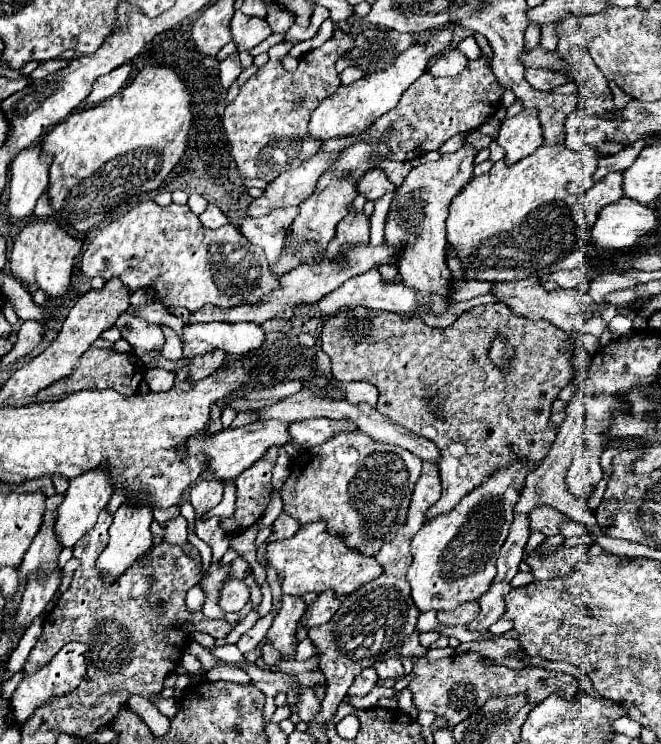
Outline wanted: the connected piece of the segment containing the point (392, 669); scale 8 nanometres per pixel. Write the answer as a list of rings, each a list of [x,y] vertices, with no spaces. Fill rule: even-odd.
[[[383,660],[383,662],[377,662],[377,666],[373,666],[379,674],[381,680],[401,680],[401,676],[405,676],[405,670],[403,670],[403,664],[401,660]]]

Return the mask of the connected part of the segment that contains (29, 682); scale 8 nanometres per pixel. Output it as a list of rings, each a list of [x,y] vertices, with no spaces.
[[[70,642],[66,644],[57,654],[51,662],[47,662],[41,672],[37,674],[31,674],[21,680],[19,688],[13,692],[13,708],[17,710],[17,720],[23,724],[29,714],[37,708],[37,706],[43,706],[45,702],[49,702],[51,698],[55,696],[63,696],[71,690],[75,690],[79,686],[79,682],[85,678],[85,672],[87,672],[87,662],[85,662],[85,646],[81,642]]]

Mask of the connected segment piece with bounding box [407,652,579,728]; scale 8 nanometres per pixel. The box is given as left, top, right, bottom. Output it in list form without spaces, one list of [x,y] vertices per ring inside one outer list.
[[[465,652],[455,654],[451,658],[443,658],[437,662],[429,662],[425,656],[415,660],[413,666],[415,678],[409,682],[409,690],[413,692],[413,704],[419,712],[433,712],[447,720],[447,726],[453,728],[465,718],[469,718],[475,710],[479,710],[489,698],[495,696],[517,696],[523,694],[527,702],[537,706],[549,694],[557,694],[565,700],[573,700],[579,682],[571,674],[563,672],[549,672],[545,668],[523,668],[513,670],[503,664],[487,664],[479,652]]]

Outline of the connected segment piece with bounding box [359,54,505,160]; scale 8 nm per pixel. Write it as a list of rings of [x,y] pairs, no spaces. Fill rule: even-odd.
[[[481,54],[477,60],[469,60],[467,68],[453,78],[435,78],[431,74],[419,76],[407,92],[401,96],[399,104],[375,120],[367,134],[359,138],[385,138],[389,136],[389,146],[393,160],[413,160],[425,152],[437,150],[445,140],[459,132],[473,132],[485,120],[489,120],[497,110],[505,88],[497,82],[491,66],[487,66],[487,56]]]

